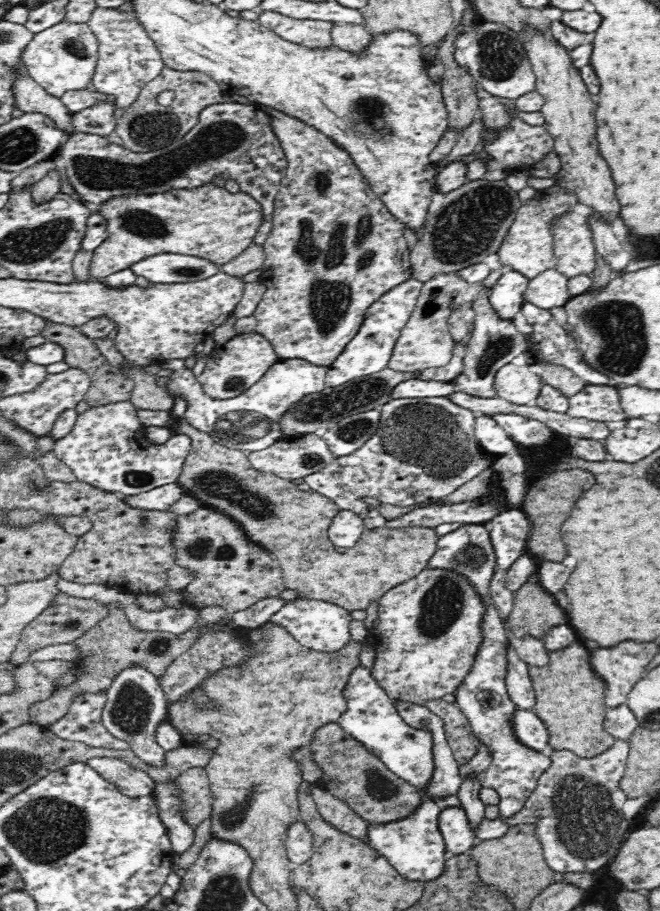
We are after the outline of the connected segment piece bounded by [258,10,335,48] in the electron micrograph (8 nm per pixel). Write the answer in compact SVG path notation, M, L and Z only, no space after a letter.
M270 10L260 11L258 22L284 40L306 48L330 48L335 45L330 35L334 26L331 22L294 19Z

